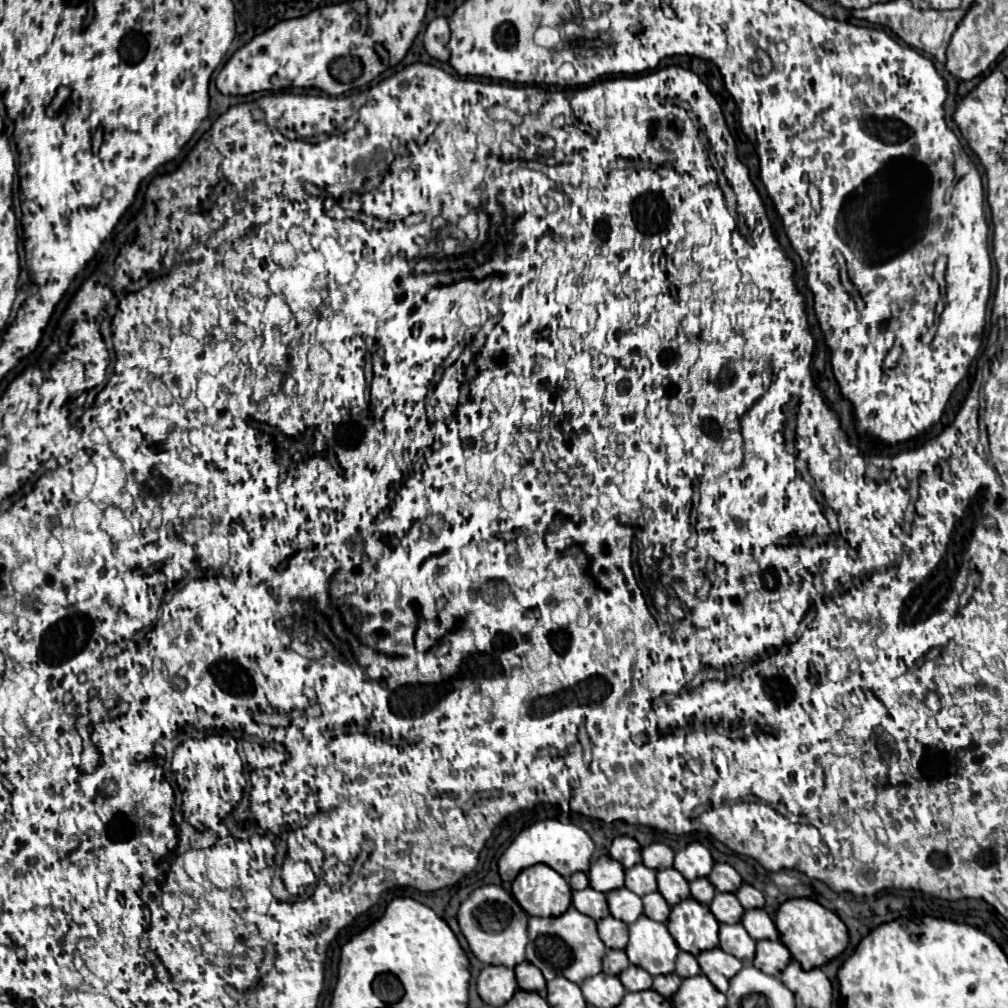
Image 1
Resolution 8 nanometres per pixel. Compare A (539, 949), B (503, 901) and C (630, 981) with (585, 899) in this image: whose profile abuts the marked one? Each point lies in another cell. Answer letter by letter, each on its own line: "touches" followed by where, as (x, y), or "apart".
A: touches (583, 913)
B: apart
C: apart

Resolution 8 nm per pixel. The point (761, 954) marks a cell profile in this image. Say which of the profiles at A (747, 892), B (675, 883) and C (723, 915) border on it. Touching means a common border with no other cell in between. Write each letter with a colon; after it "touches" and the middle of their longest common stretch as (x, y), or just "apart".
A: apart
B: apart
C: apart

